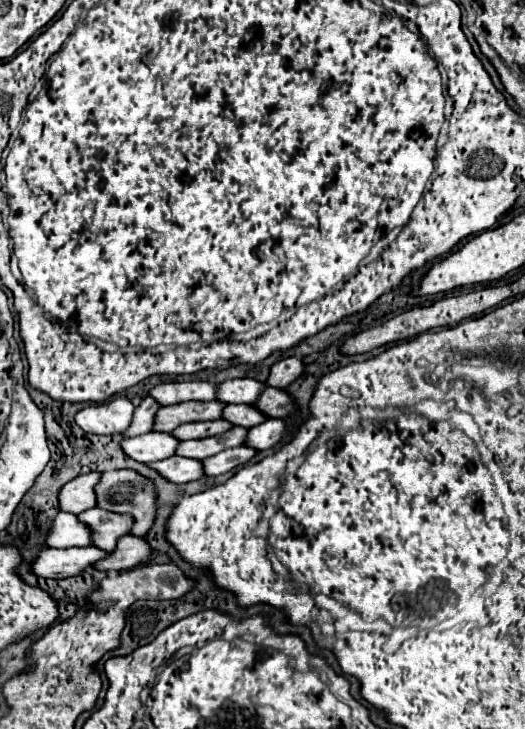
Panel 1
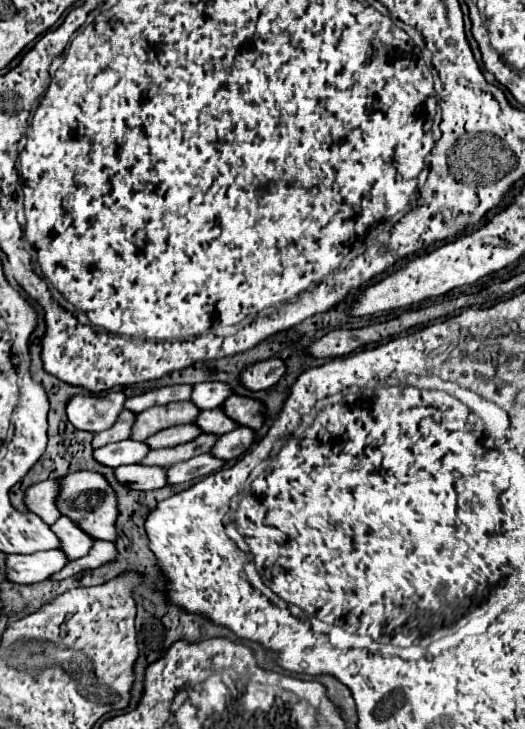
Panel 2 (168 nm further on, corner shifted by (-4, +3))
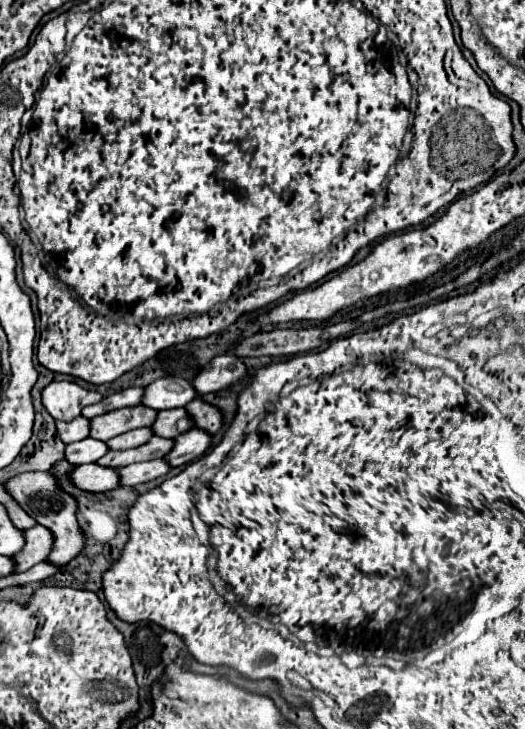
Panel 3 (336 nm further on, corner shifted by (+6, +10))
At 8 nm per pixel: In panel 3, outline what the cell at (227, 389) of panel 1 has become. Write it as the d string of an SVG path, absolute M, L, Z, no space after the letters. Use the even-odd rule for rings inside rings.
M168 376L150 382L144 388L144 398L140 400L140 404L154 410L170 410L170 408L184 408L194 398L196 392L188 380Z

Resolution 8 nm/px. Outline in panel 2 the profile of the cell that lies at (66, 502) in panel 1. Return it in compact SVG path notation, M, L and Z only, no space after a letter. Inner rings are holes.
M46 479L38 485L32 485L26 491L26 505L32 513L40 515L46 523L54 523L60 519L60 507L58 507L58 493L60 493L60 481L58 479Z

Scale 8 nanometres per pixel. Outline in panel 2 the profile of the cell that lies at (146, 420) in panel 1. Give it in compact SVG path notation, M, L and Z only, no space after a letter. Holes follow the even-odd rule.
M122 411L116 425L112 429L106 429L102 433L96 433L94 439L92 439L92 445L94 447L104 447L108 443L116 443L116 441L122 441L122 439L128 439L130 433L132 433L132 427L134 427L134 419L138 415L132 413L132 411Z

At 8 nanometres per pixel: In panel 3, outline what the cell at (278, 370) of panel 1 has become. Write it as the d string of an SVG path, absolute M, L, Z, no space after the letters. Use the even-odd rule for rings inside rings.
M222 354L222 356L212 358L212 362L208 362L190 382L196 390L196 394L202 396L202 394L218 392L218 390L242 380L244 376L246 376L244 362L232 354Z

